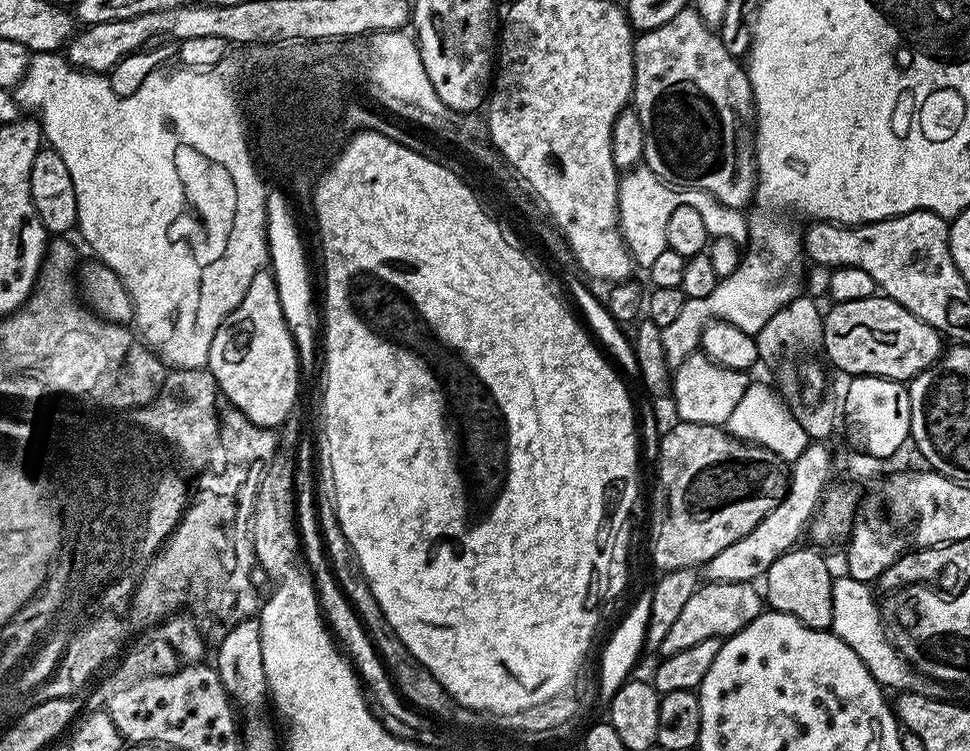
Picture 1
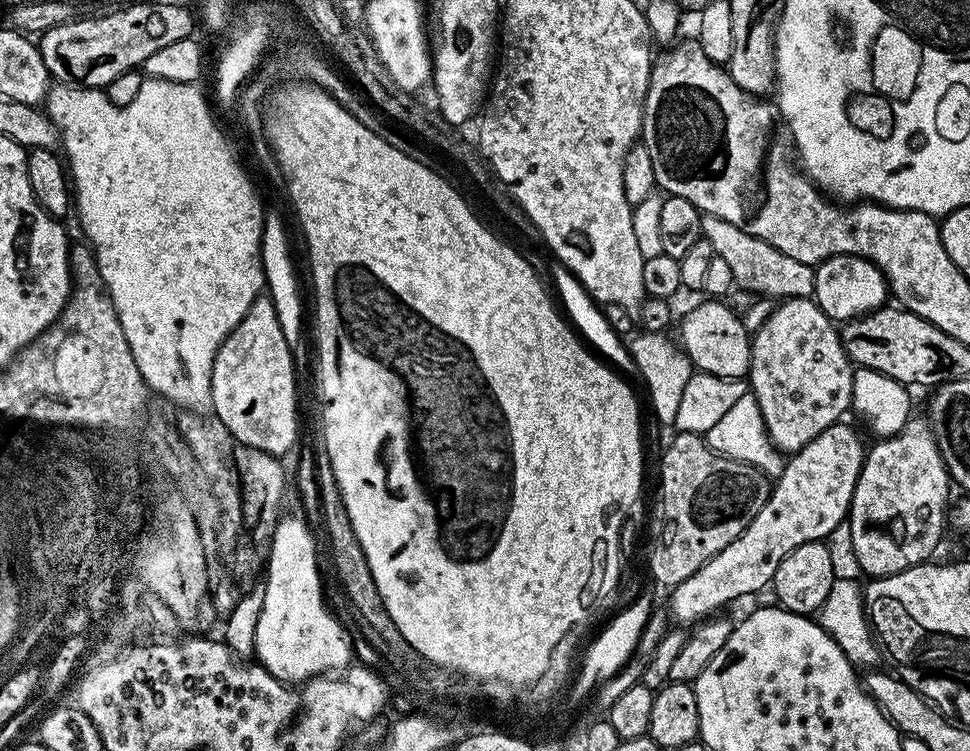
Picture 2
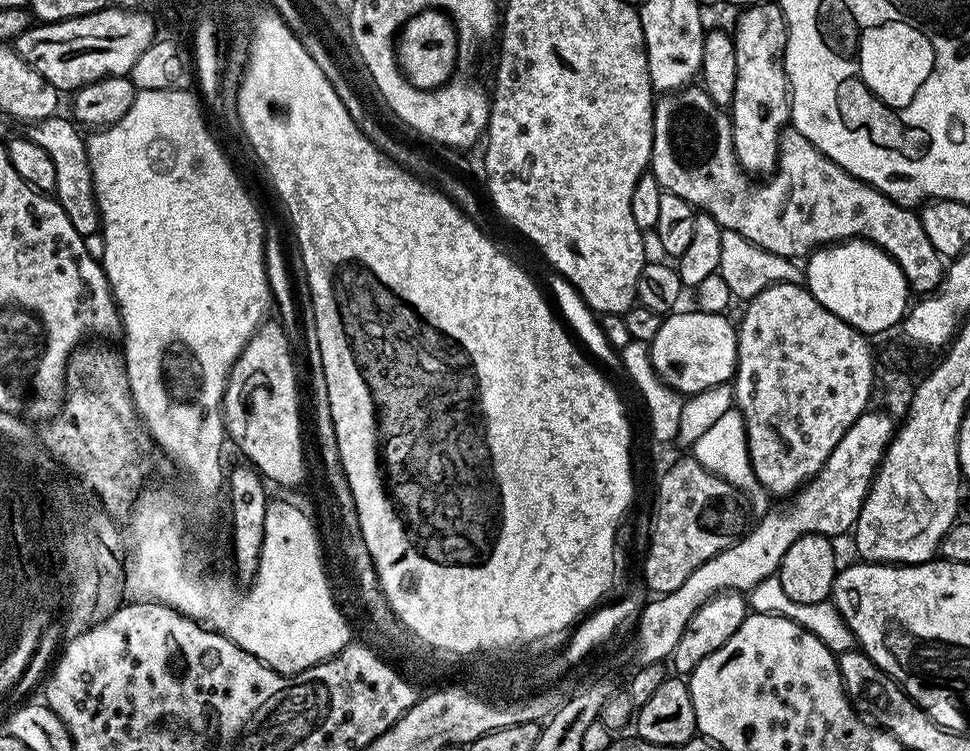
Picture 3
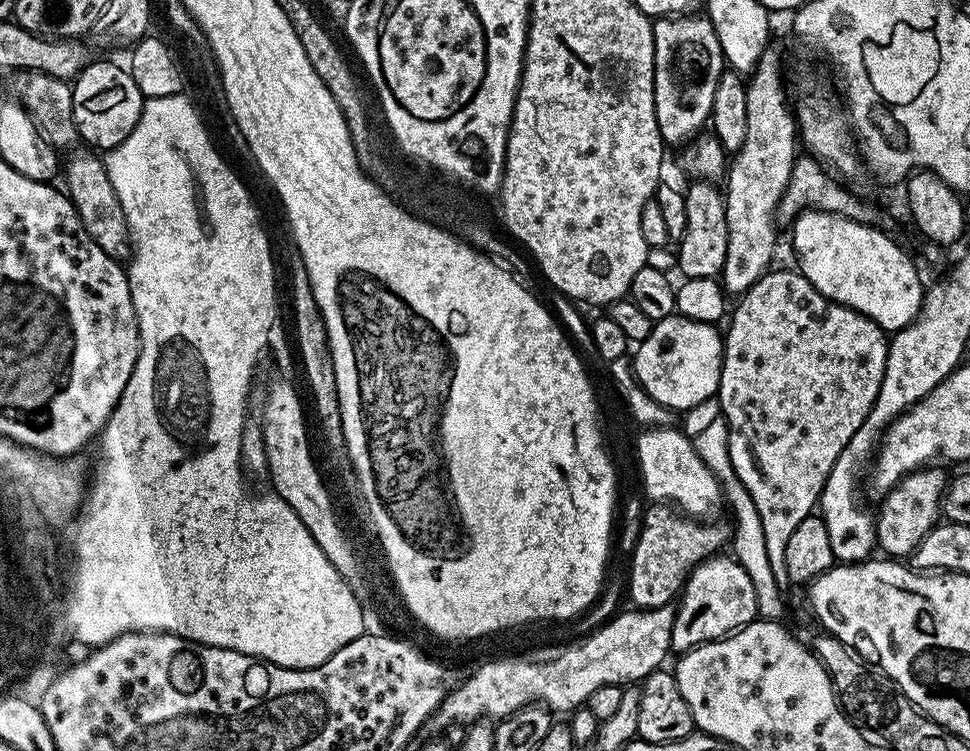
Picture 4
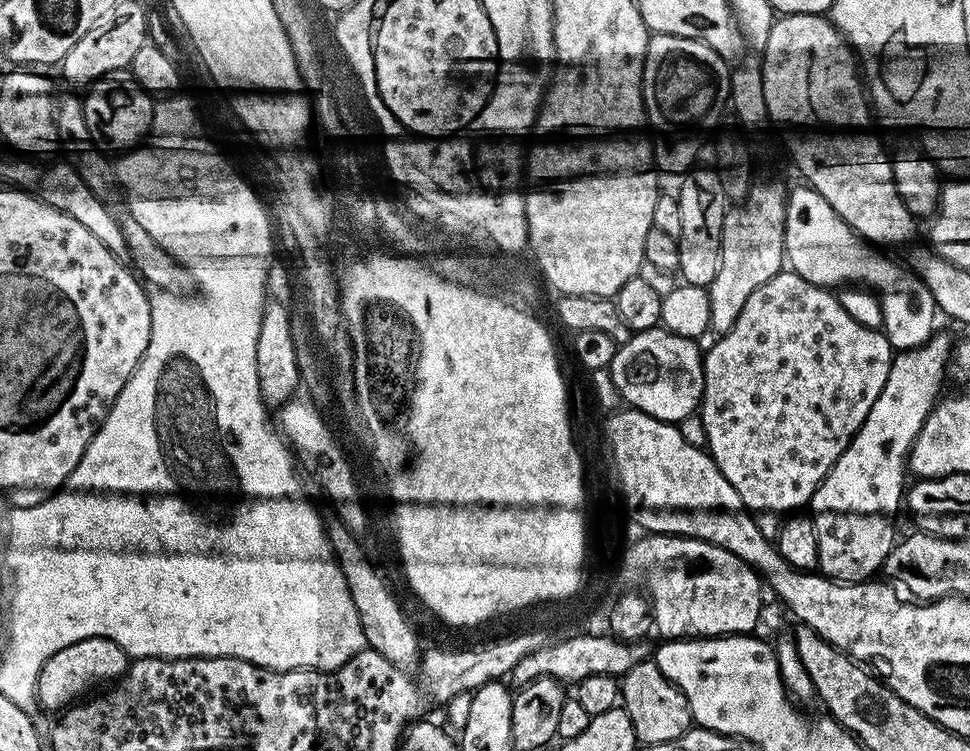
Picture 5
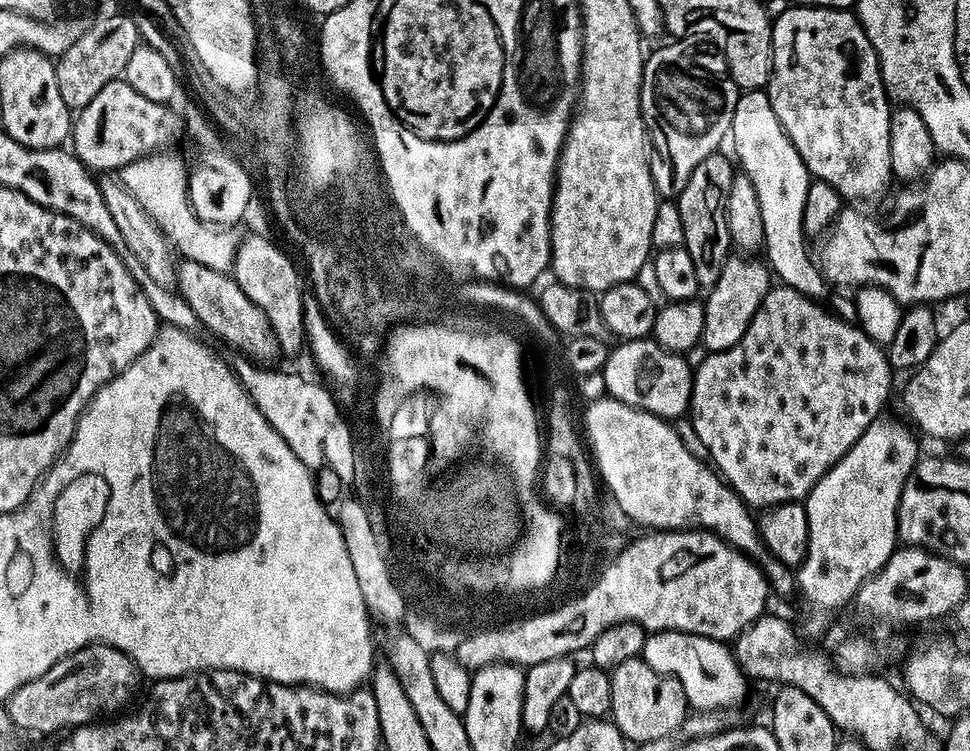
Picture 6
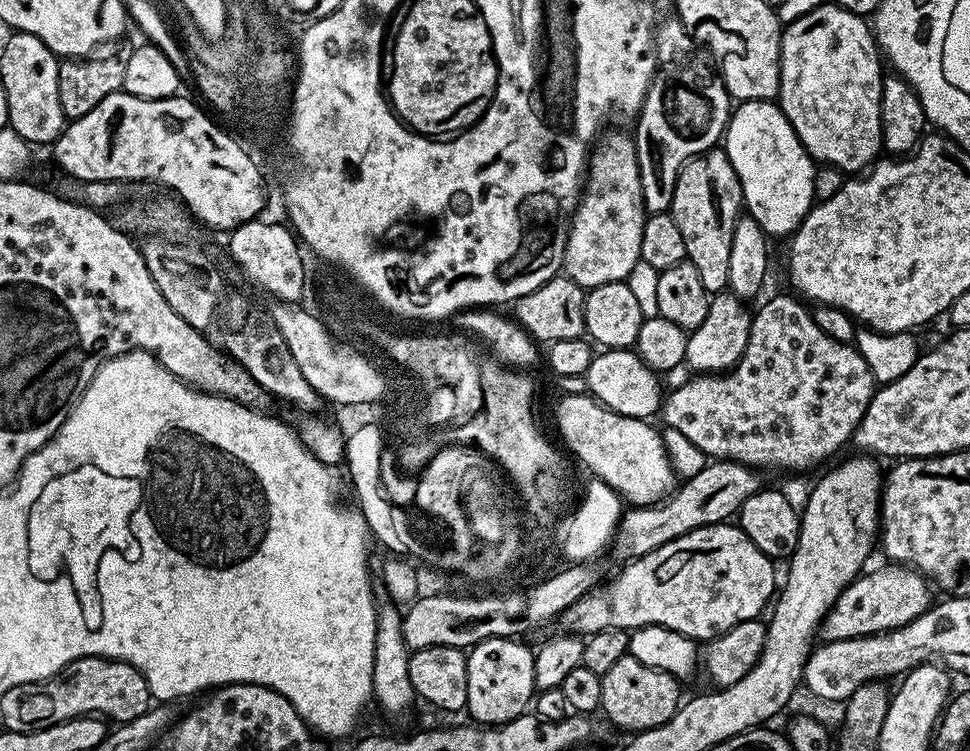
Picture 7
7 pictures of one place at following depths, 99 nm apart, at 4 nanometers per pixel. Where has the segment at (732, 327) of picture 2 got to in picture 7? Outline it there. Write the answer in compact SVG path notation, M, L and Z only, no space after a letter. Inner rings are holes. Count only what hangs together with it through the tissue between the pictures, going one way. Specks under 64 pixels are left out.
M609 348L593 355L586 379L587 391L610 411L640 420L652 418L655 412L657 415L661 411L661 377L644 365L635 351L626 348Z

